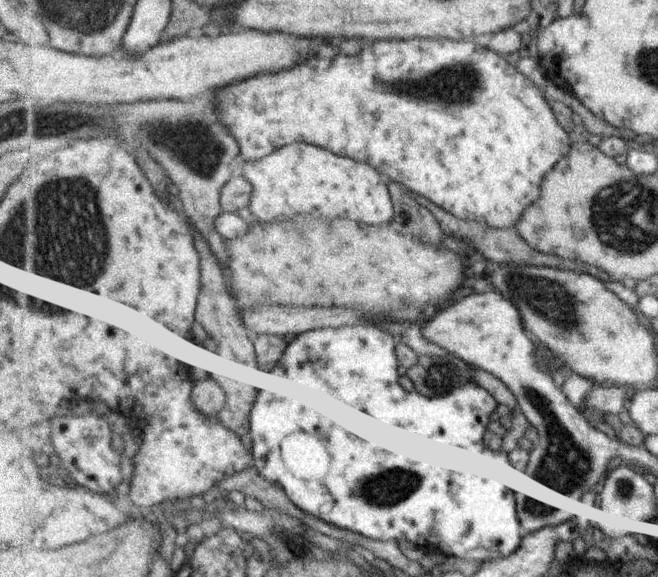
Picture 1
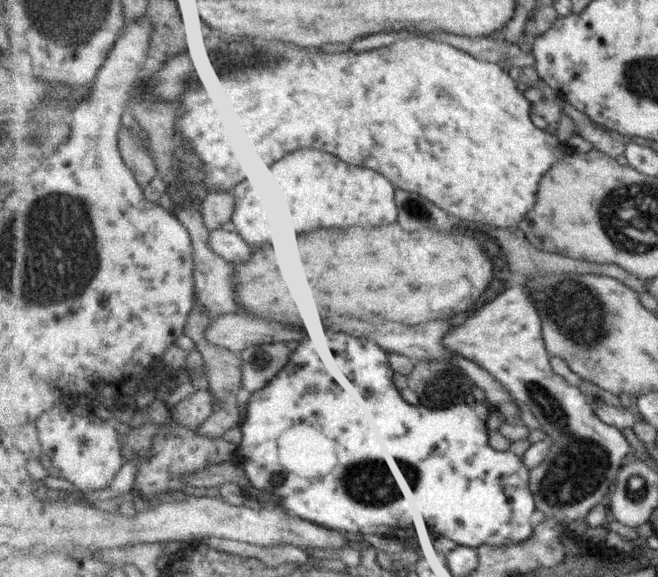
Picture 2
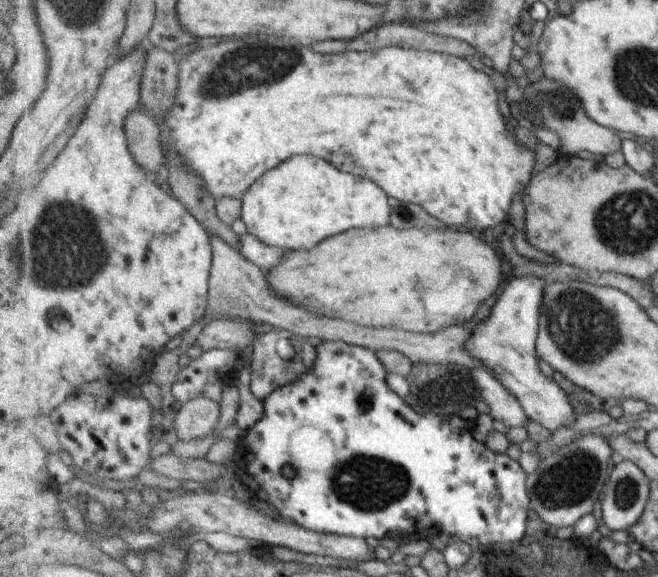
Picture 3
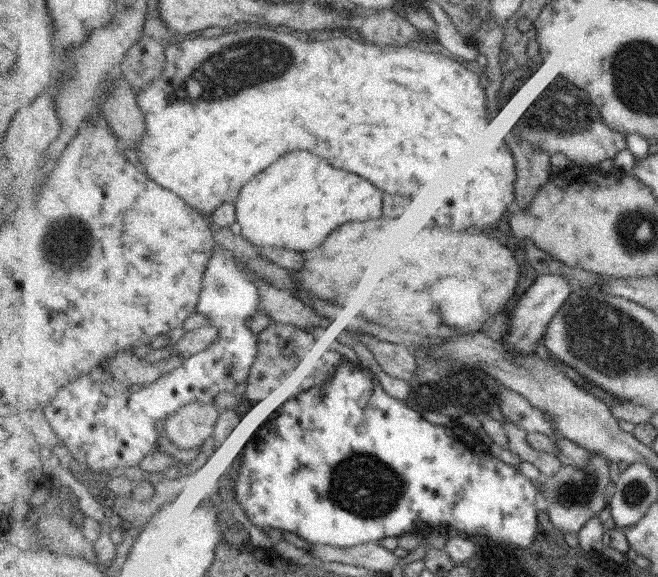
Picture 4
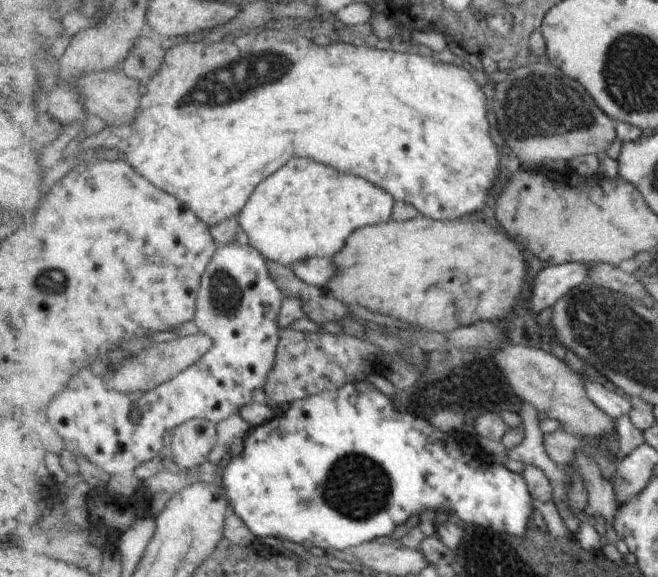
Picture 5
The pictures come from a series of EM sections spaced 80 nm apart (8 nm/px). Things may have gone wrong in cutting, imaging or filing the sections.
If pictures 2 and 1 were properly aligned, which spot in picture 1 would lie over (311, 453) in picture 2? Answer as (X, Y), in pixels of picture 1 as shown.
(312, 458)

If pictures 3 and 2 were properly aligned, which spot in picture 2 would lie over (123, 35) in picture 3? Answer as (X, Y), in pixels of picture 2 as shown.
(112, 40)

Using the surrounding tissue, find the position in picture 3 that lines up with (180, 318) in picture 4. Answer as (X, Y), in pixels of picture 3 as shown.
(184, 321)

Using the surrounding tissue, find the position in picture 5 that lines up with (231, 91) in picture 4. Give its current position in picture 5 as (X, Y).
(237, 96)

